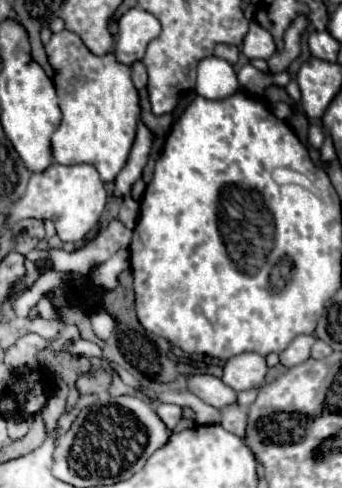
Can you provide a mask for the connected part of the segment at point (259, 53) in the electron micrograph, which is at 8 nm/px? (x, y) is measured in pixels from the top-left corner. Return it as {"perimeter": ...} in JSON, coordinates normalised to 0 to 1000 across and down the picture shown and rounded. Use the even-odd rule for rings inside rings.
{"perimeter":[[[731,47],[731,64],[713,76],[713,92],[708,92],[708,109],[725,121],[784,121],[795,109],[807,105],[795,72],[760,55],[754,47]]]}

